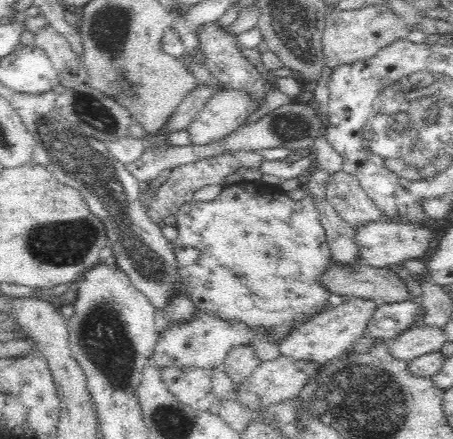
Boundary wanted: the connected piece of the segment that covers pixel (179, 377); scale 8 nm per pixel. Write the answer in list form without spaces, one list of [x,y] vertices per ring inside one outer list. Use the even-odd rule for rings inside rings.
[[[160,367],[159,371],[164,385],[179,403],[204,412],[218,403],[210,370],[200,367]]]

